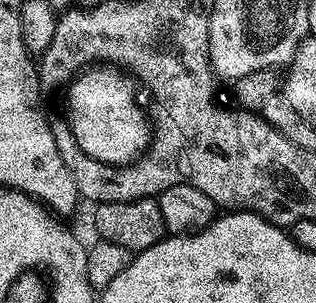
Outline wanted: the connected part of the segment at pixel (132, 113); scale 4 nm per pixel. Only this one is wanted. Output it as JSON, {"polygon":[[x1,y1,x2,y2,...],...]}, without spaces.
{"polygon":[[89,68,68,83,67,114,71,119,75,140,87,156,112,166,124,165,133,161,145,148,151,137,151,122,133,95,132,84,117,68]]}

